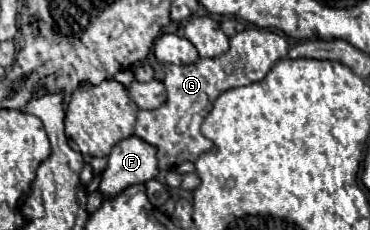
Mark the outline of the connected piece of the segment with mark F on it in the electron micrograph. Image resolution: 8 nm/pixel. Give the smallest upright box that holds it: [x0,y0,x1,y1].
[99,137,157,199]

